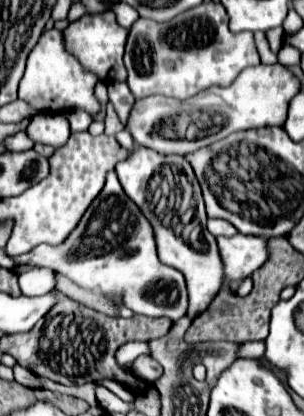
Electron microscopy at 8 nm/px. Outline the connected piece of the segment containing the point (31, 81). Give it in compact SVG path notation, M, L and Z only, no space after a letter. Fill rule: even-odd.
M51 29L41 35L37 47L33 47L33 51L27 57L27 69L19 83L19 99L31 103L33 107L37 107L45 113L79 107L79 109L87 111L89 115L97 115L101 111L101 103L93 95L93 87L97 81L99 81L97 75L87 71L79 63L79 59L65 49L61 31Z

